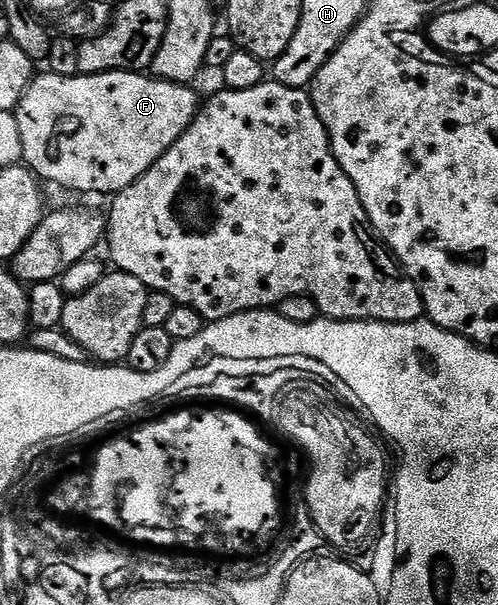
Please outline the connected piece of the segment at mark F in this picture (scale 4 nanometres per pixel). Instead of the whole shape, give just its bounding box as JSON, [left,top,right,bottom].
[16,71,200,195]

